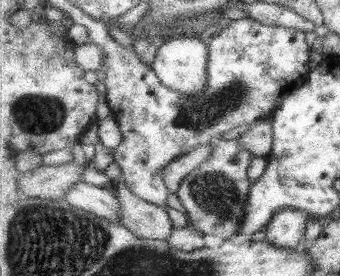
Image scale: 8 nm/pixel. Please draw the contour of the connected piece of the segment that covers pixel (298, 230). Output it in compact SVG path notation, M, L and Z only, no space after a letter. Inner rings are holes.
M293 208L281 210L267 225L266 240L277 247L291 250L303 246L310 217L311 214Z

